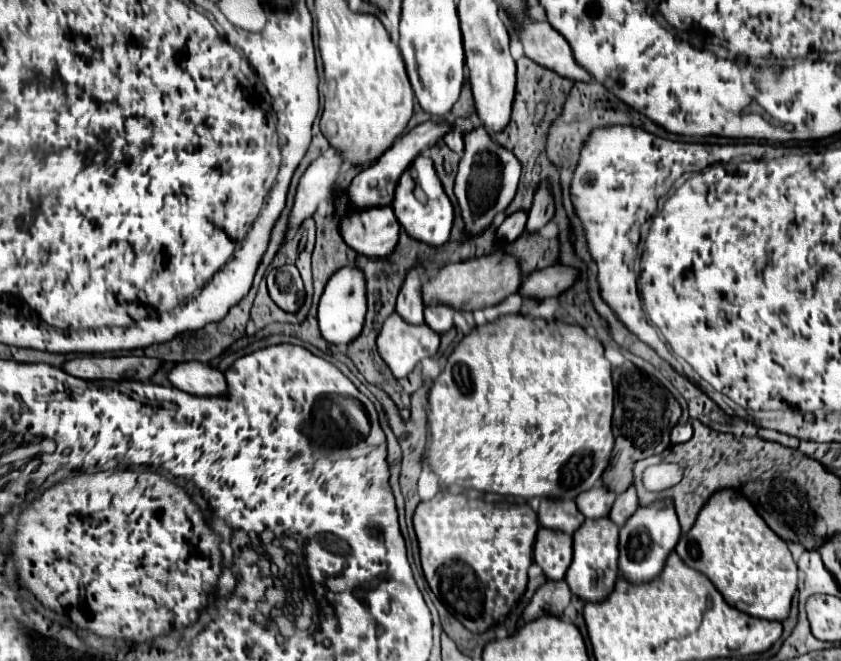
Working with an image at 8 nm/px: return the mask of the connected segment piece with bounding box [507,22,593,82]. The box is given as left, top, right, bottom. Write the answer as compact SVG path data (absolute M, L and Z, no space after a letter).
M509 22L507 28L515 38L519 38L525 56L533 62L547 66L549 70L555 70L557 74L571 80L593 80L593 76L575 62L569 42L549 22L531 22L527 26L515 26Z

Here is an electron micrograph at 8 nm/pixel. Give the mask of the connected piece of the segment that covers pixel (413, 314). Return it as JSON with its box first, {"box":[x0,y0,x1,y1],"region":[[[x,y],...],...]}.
{"box":[395,266,423,326],"region":[[[419,266],[419,270],[411,270],[411,274],[407,276],[407,282],[403,284],[399,296],[397,296],[397,308],[395,312],[413,326],[421,326],[423,324],[423,300],[419,298],[419,282],[421,282],[421,274],[423,268]]]}

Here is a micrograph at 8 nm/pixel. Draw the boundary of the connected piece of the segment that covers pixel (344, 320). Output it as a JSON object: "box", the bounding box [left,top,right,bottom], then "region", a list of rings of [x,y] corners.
{"box":[319,268,367,346],"region":[[[341,268],[337,270],[331,280],[325,286],[325,292],[319,300],[319,328],[321,336],[335,346],[347,346],[353,342],[355,336],[361,334],[363,330],[363,320],[365,320],[365,310],[367,310],[367,300],[365,300],[365,290],[363,290],[363,274],[355,268]]]}

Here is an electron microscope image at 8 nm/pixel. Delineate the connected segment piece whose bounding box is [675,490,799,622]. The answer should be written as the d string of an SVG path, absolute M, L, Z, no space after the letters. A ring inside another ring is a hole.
M723 490L723 494L715 494L715 498L711 498L711 502L703 506L699 518L695 520L695 526L691 528L691 534L679 538L675 552L687 566L705 574L723 594L729 606L747 612L755 618L779 620L779 622L789 618L791 600L793 594L797 592L797 582L799 582L797 564L787 544L759 518L759 514L755 514L755 508L741 494L735 494L735 490Z

